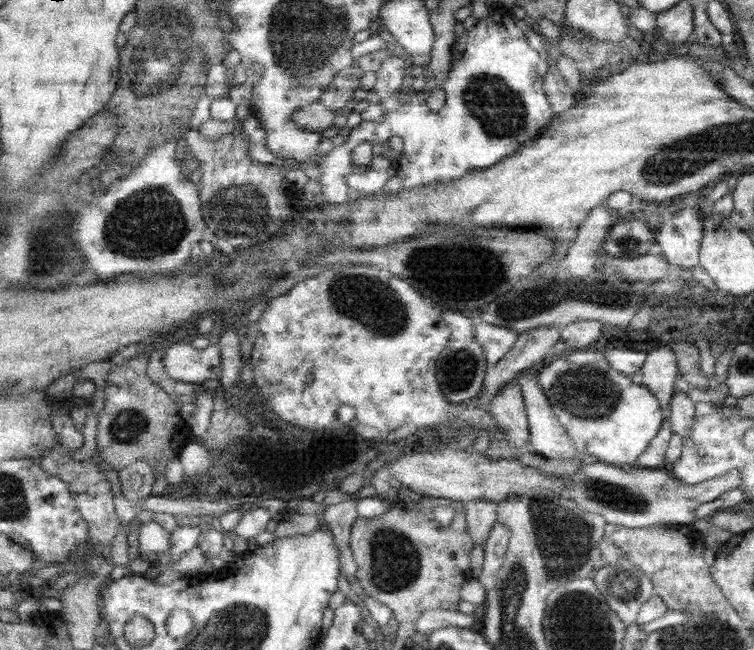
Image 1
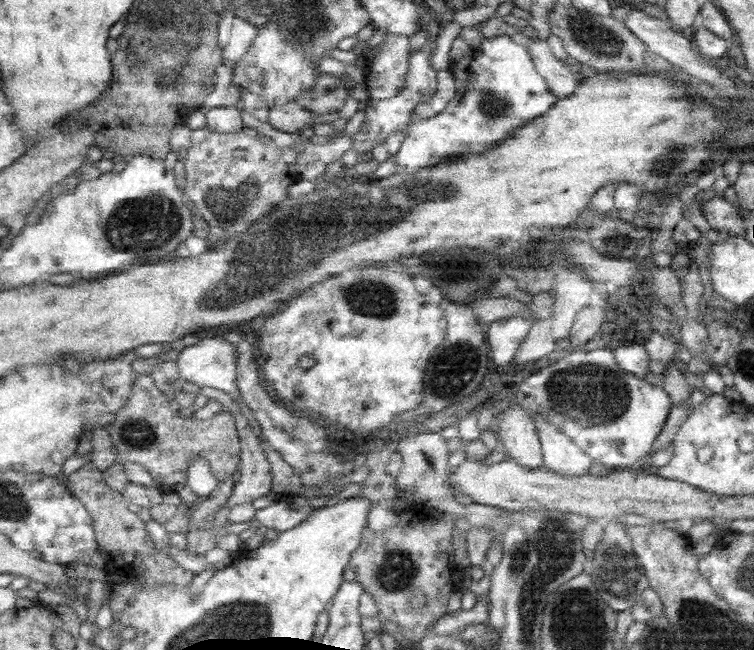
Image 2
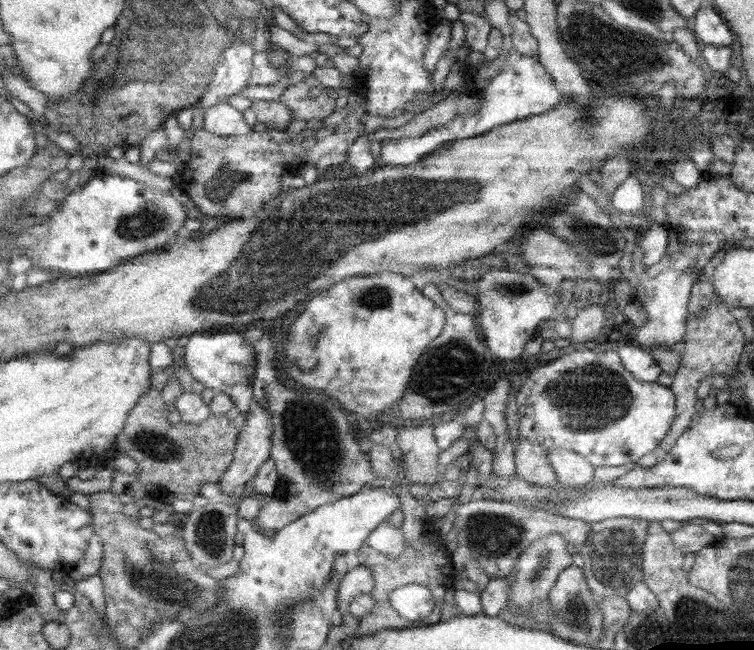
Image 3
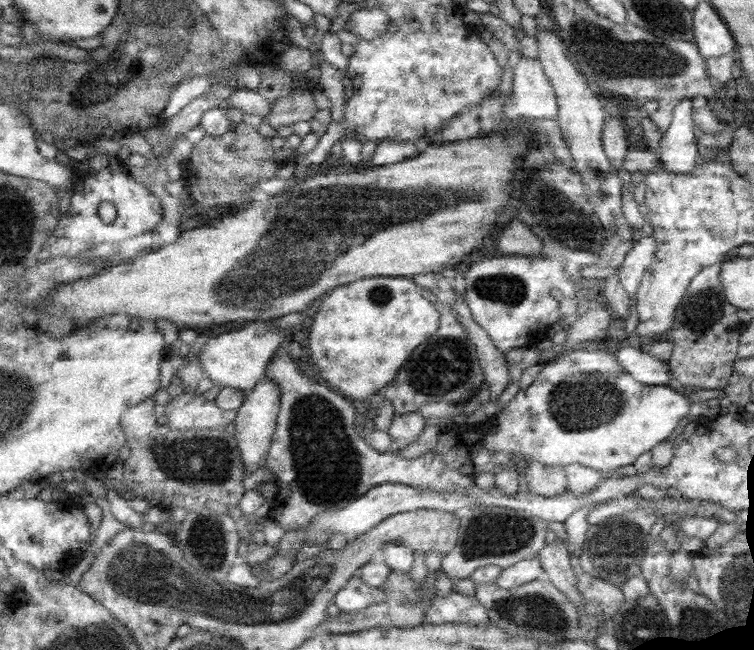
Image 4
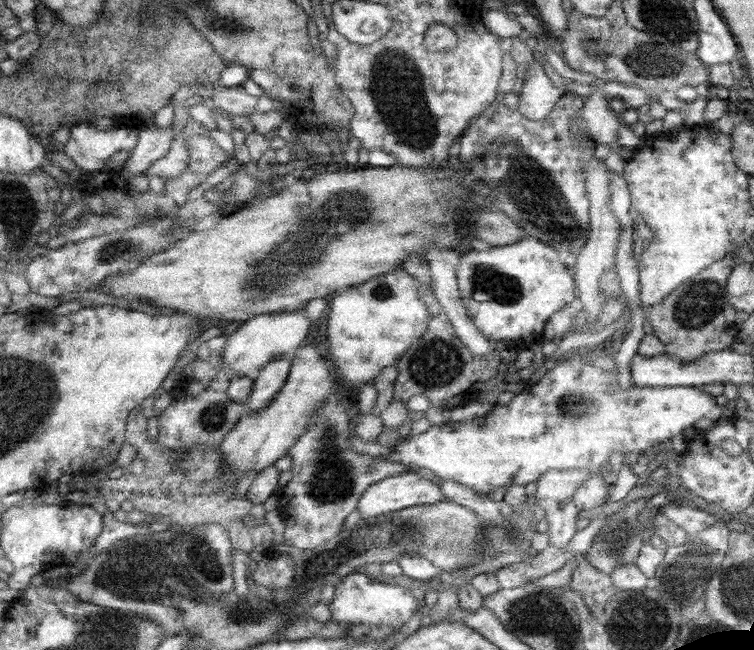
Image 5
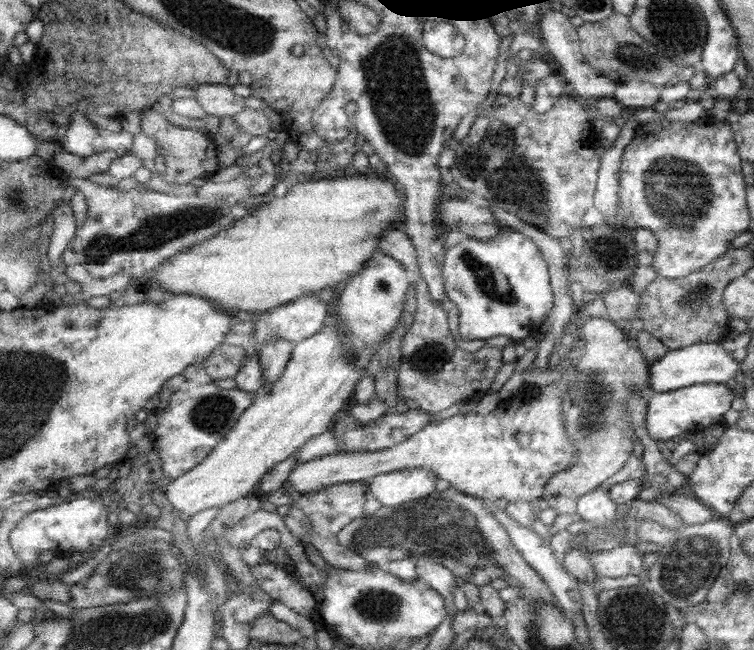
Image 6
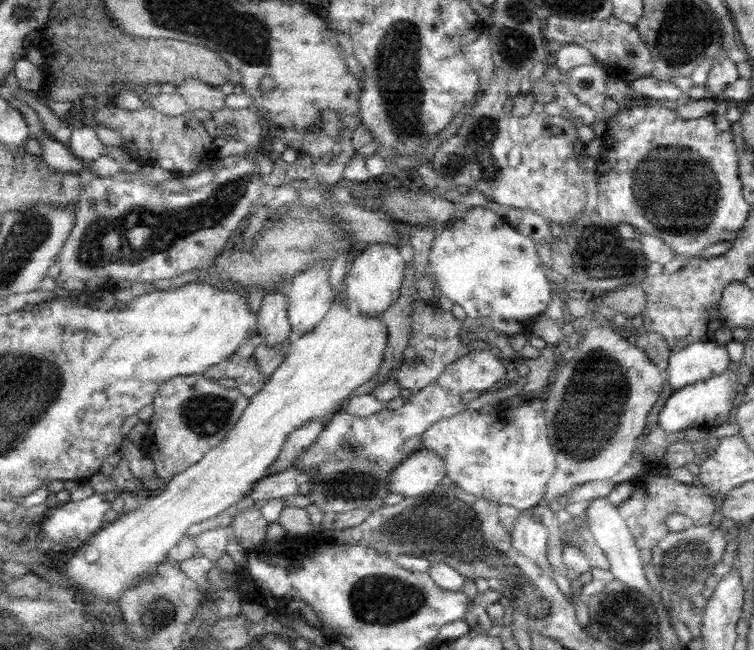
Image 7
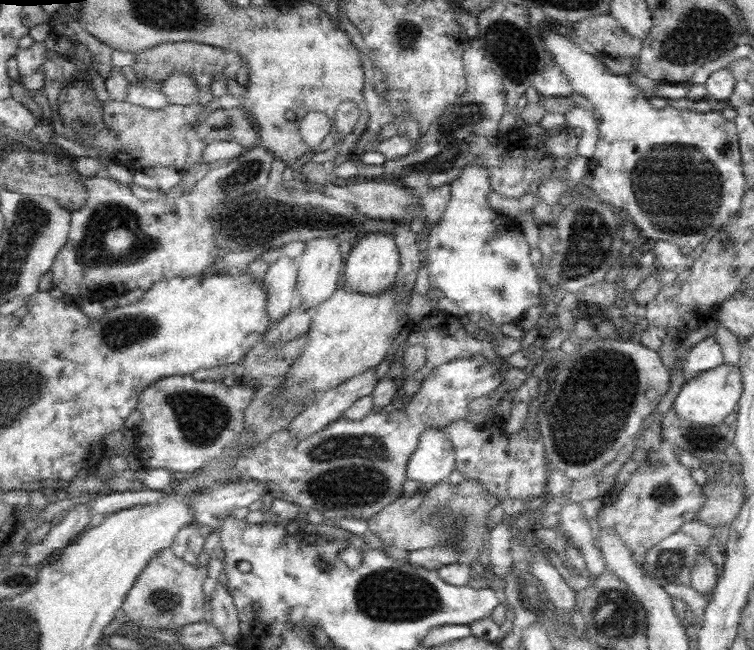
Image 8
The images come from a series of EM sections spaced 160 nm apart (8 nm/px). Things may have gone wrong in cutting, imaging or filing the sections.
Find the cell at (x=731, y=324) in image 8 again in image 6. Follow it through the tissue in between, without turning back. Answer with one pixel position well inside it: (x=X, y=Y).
(x=741, y=299)

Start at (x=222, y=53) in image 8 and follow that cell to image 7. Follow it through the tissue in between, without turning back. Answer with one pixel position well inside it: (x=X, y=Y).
(x=85, y=53)

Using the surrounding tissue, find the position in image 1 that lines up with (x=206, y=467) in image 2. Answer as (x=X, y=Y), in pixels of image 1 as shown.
(x=206, y=467)

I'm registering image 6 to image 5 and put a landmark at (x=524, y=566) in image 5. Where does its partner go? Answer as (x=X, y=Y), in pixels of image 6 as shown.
(x=524, y=566)

